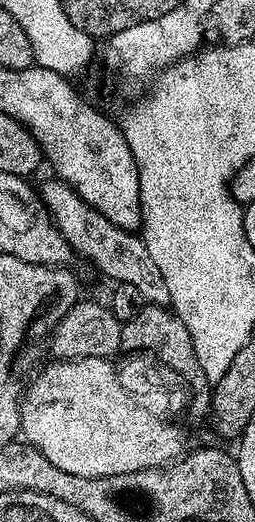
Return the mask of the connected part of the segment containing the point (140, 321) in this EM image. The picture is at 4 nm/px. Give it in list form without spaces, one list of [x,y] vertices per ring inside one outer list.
[[[147,304],[136,318],[125,321],[120,334],[121,351],[126,354],[133,352],[150,352],[156,359],[171,367],[180,374],[189,388],[188,416],[194,420],[207,419],[210,416],[210,397],[212,385],[210,379],[200,370],[200,361],[196,359],[196,346],[192,346],[192,334],[180,322],[180,318],[169,307],[160,304]]]

